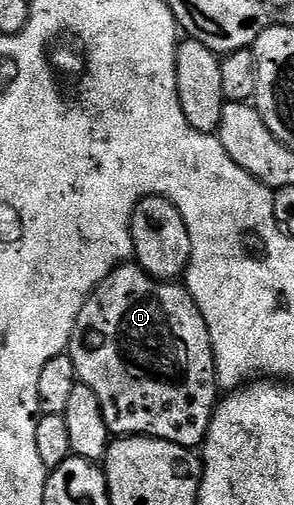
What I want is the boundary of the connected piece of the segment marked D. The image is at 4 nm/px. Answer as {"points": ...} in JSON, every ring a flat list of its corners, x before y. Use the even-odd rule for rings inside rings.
{"points":[[123,264,115,268,111,274,87,298,80,316,76,320,76,328,70,337,68,353,72,364,76,364,78,381,83,386,92,388,96,392,96,400,100,400,100,408,104,412,104,424,108,424,111,435,137,436,139,438,159,438,168,440,172,444,180,444,191,448,201,447,206,440,206,433,210,427,210,421,214,415,214,408,220,401,220,387,218,385,218,373,214,363,212,352,212,340,208,336,208,324,204,324,204,316,200,308,194,302,194,295,186,290,177,281,160,282,146,273,137,264]]}

